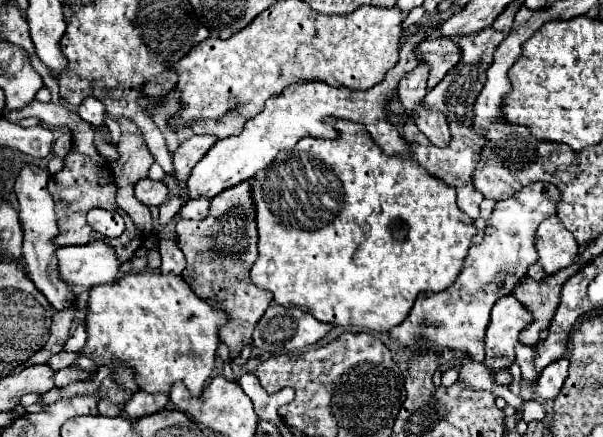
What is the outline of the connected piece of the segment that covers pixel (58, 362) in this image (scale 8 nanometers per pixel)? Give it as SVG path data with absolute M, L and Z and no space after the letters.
M61 351L61 353L53 355L53 357L47 361L47 365L49 365L53 371L57 371L57 369L63 369L63 367L69 367L75 357L77 357L77 353L65 353L65 351Z

